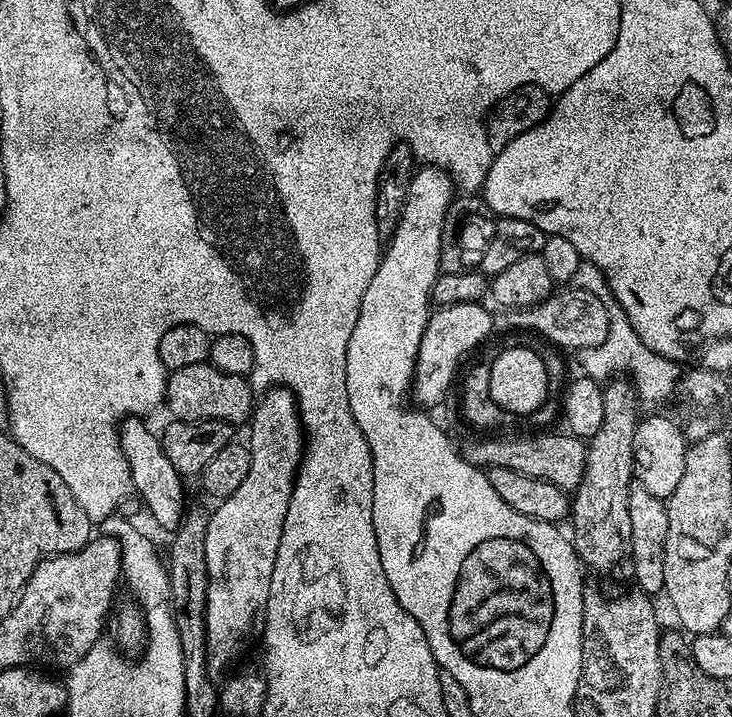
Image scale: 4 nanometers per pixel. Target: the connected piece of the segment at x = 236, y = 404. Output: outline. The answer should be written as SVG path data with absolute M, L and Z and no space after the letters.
M211 362L198 366L182 366L182 370L167 373L165 386L166 408L177 420L223 420L225 424L239 426L254 411L254 389L245 377L226 374Z

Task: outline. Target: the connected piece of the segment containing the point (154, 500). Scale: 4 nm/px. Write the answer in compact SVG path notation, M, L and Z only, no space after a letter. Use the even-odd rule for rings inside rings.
M129 418L119 426L121 448L125 452L126 462L129 463L129 476L132 479L131 487L135 495L143 500L150 513L154 514L159 525L174 530L180 525L186 511L184 504L184 484L179 472L170 466L162 447L162 440L144 425L140 418Z

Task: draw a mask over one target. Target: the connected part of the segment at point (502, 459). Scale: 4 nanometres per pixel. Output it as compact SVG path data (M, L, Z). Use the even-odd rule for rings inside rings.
M561 432L512 436L509 440L476 440L466 451L466 459L481 470L506 466L506 470L518 470L518 474L545 480L572 494L584 480L589 445L581 437Z

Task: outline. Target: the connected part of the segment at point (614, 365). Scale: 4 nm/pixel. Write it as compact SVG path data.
M619 306L611 309L606 342L598 346L579 349L578 356L580 356L579 371L583 375L601 382L625 376L635 388L639 399L644 402L649 400L652 404L660 404L663 400L670 399L672 392L674 396L682 375L681 365L677 361L650 350L650 346L646 346L646 342L638 338L634 326L630 326L630 318Z

